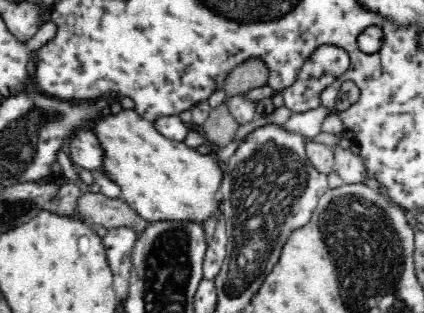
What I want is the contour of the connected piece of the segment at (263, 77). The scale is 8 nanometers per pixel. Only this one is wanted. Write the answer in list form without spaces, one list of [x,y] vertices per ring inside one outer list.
[[[250,57],[248,60],[241,62],[228,73],[226,80],[224,80],[222,86],[226,94],[224,102],[228,97],[242,95],[248,90],[266,86],[270,73],[266,62],[258,57]]]

